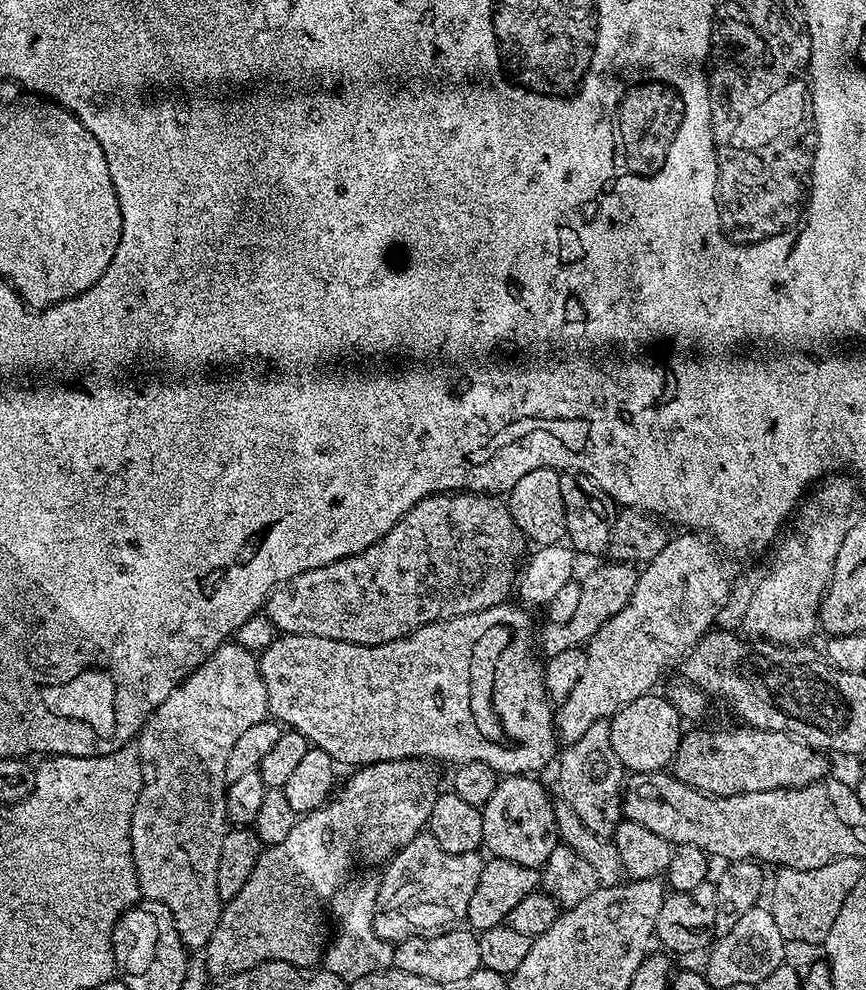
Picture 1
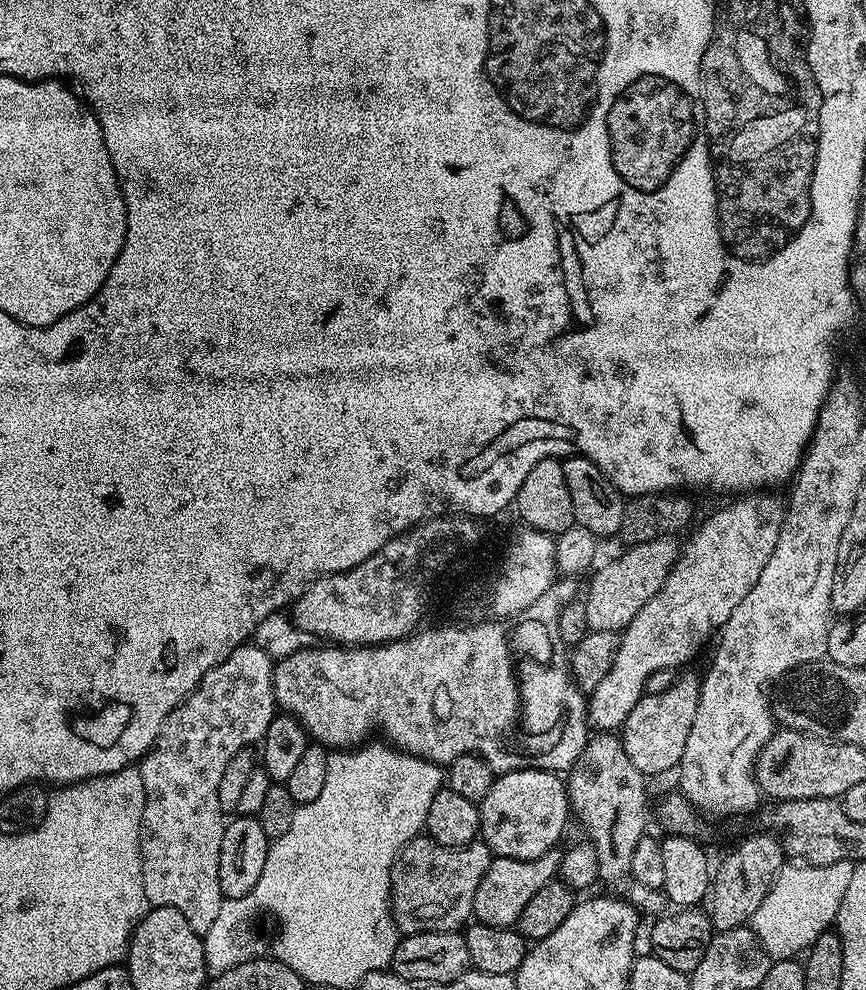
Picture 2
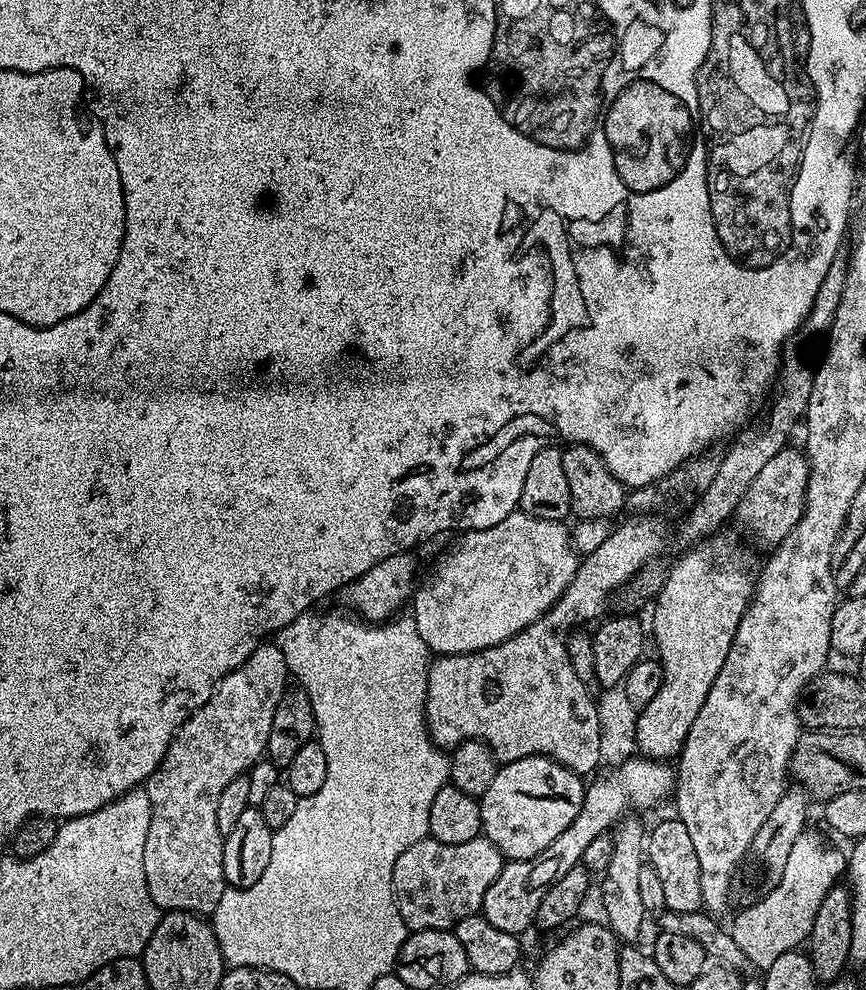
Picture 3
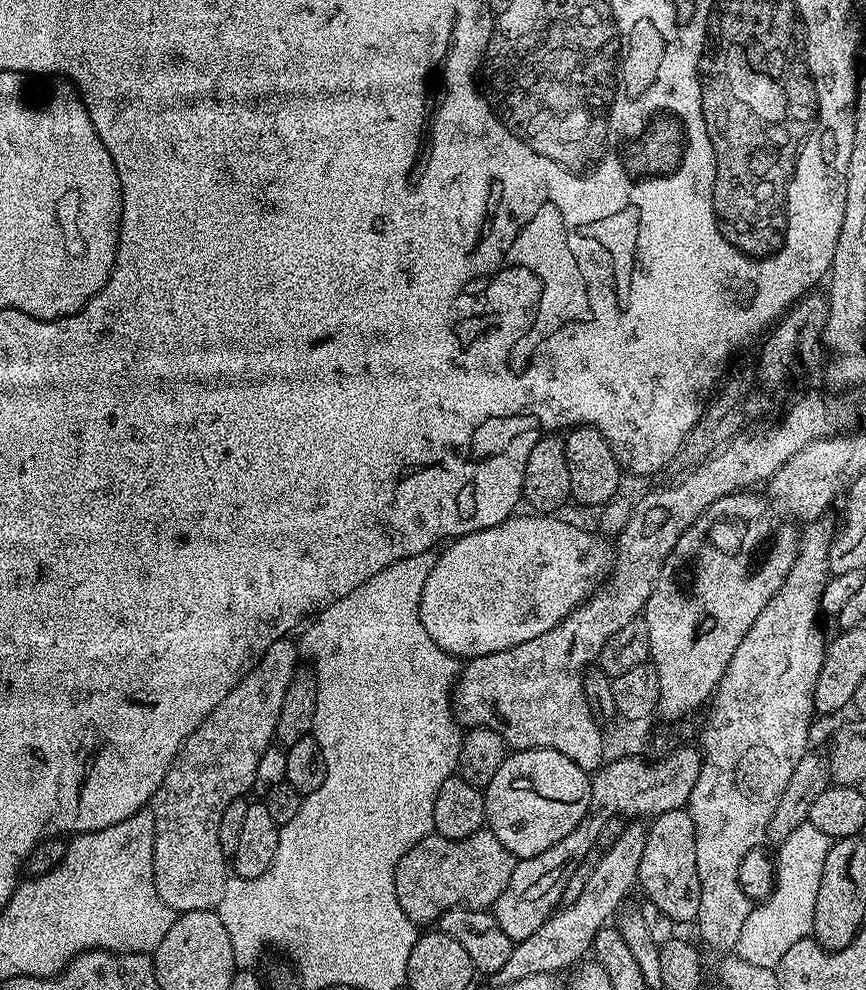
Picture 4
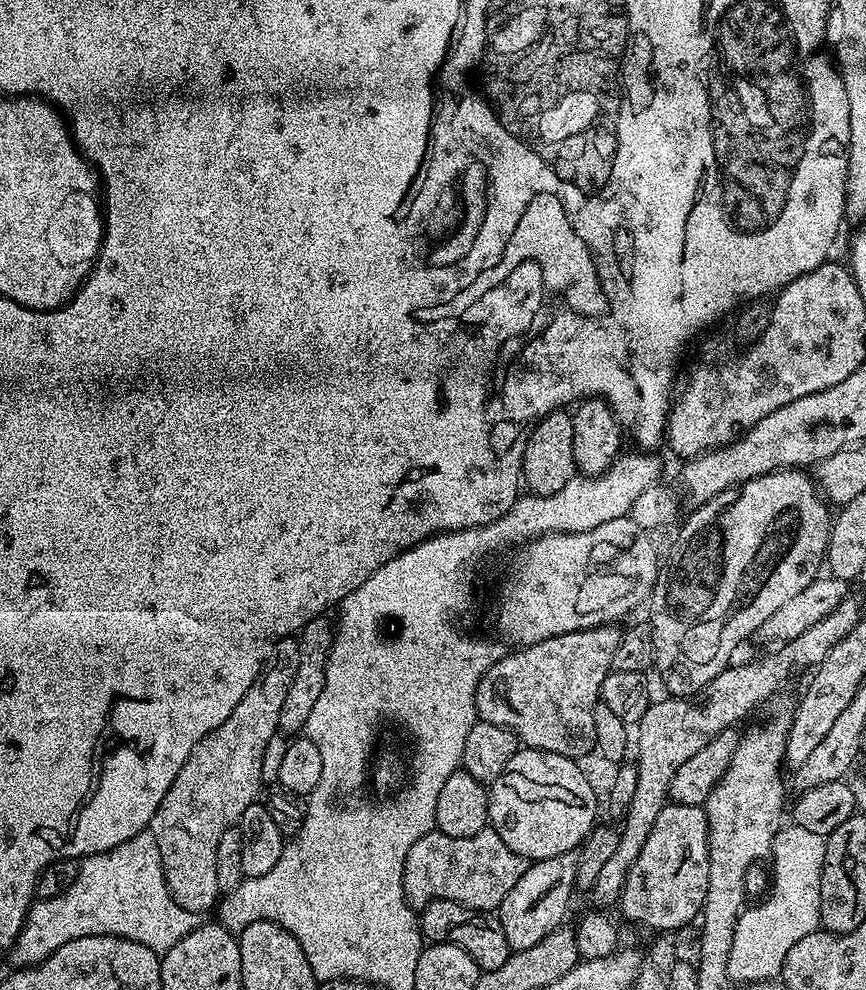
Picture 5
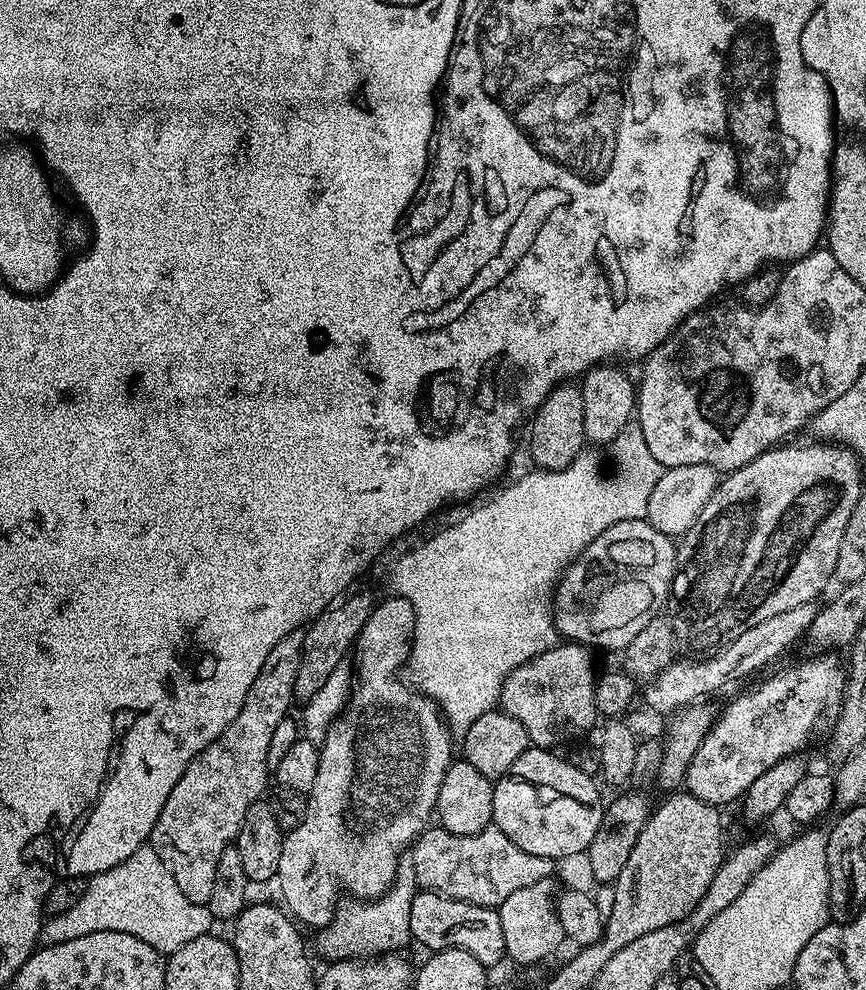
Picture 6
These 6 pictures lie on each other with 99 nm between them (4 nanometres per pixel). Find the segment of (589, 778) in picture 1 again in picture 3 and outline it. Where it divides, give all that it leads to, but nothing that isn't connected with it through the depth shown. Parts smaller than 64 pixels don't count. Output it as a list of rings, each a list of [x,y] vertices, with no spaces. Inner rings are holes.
[[[625,818],[616,825],[611,833],[614,838],[614,858],[604,880],[600,884],[600,904],[604,907],[603,919],[612,933],[624,942],[636,942],[644,928],[646,913],[642,906],[642,897],[638,895],[638,870],[646,867],[646,828],[639,824],[639,819]]]

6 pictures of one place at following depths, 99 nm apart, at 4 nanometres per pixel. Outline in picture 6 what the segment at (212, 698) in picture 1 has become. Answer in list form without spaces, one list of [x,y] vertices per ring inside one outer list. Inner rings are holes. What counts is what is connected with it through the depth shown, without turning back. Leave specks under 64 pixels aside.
[[[297,630],[286,634],[286,638],[282,638],[282,642],[278,642],[278,646],[274,646],[274,650],[270,650],[270,658],[266,658],[266,662],[262,666],[258,678],[254,678],[254,686],[250,686],[250,690],[242,702],[242,710],[238,714],[238,718],[234,718],[234,722],[230,722],[230,726],[226,726],[226,730],[222,730],[220,737],[214,742],[210,742],[210,746],[206,746],[206,750],[202,750],[188,763],[186,770],[182,774],[182,778],[178,778],[174,790],[170,790],[170,798],[166,798],[166,806],[162,806],[162,814],[158,814],[158,822],[154,826],[150,837],[150,846],[160,855],[162,862],[166,862],[170,874],[174,874],[174,882],[178,882],[178,890],[182,890],[182,894],[186,894],[186,898],[190,898],[190,902],[198,902],[199,904],[208,903],[208,899],[214,887],[214,869],[218,866],[218,858],[222,858],[222,850],[226,850],[230,847],[230,842],[235,841],[236,837],[239,836],[246,810],[250,810],[252,803],[254,803],[255,800],[261,799],[261,797],[265,795],[266,789],[269,787],[270,769],[268,766],[268,747],[270,746],[270,737],[274,735],[274,726],[278,726],[278,722],[285,720],[289,715],[288,707],[294,704],[292,691],[294,690],[294,678],[298,678],[300,651],[303,645],[303,631]]]

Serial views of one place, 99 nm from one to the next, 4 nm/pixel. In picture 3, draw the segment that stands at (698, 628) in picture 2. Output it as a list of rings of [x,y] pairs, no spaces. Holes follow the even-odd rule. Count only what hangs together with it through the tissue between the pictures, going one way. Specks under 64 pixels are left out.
[[[795,446],[784,448],[758,473],[758,478],[750,482],[750,490],[742,494],[742,502],[736,507],[735,523],[740,523],[756,540],[767,546],[781,544],[798,526],[798,518],[804,513],[804,495],[808,485],[808,458],[803,451]]]

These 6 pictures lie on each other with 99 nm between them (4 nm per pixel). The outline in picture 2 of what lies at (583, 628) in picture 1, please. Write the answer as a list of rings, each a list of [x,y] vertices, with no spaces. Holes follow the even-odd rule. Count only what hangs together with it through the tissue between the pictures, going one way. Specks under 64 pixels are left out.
[[[663,536],[654,542],[633,544],[625,547],[621,556],[614,557],[609,564],[601,563],[591,573],[593,576],[588,584],[588,596],[583,597],[591,631],[617,634],[624,631],[634,614],[638,614],[638,610],[642,610],[642,606],[646,606],[646,602],[658,594],[658,590],[662,590],[674,562],[680,556],[681,545],[676,542],[671,536]]]

